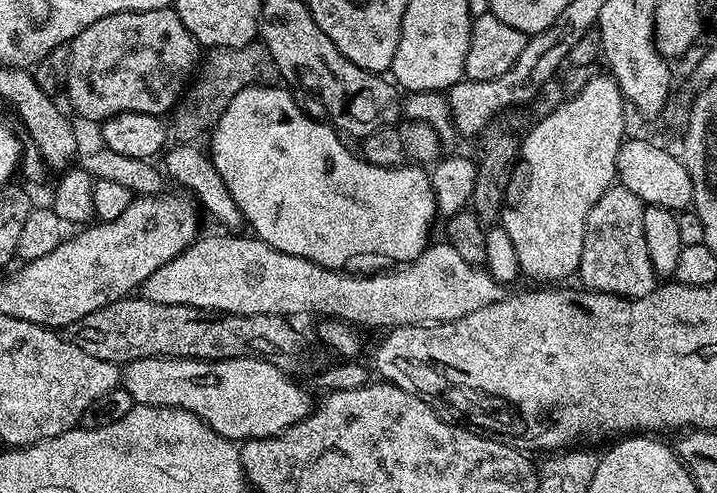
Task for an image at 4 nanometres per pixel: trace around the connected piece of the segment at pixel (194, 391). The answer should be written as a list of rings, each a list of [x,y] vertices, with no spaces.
[[[155,356],[154,358],[138,358],[134,362],[123,365],[120,374],[120,384],[126,390],[126,394],[130,394],[133,405],[145,404],[146,406],[154,406],[155,408],[181,408],[187,412],[193,412],[199,420],[206,422],[206,426],[210,426],[220,436],[233,442],[243,442],[245,440],[261,440],[267,436],[278,436],[285,432],[290,426],[297,424],[299,420],[305,420],[309,412],[314,407],[314,400],[308,397],[308,392],[300,384],[295,384],[293,377],[287,372],[283,372],[278,366],[274,366],[265,360],[259,360],[253,356],[239,356],[238,358],[230,358],[229,360],[180,360],[177,356]]]

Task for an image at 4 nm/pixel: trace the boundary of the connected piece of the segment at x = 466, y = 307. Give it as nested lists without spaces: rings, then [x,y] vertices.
[[[220,234],[224,236],[204,236],[201,235],[193,244],[186,250],[182,250],[182,254],[178,254],[170,262],[166,262],[162,266],[158,266],[158,270],[154,270],[154,274],[150,274],[150,278],[146,278],[142,285],[143,299],[150,302],[162,302],[166,306],[194,306],[201,308],[207,312],[225,312],[226,314],[238,314],[239,316],[253,316],[254,314],[270,314],[271,316],[282,316],[285,318],[297,318],[303,312],[313,312],[319,318],[331,318],[334,320],[343,320],[345,324],[353,326],[361,326],[365,324],[368,328],[380,328],[379,330],[391,330],[393,328],[401,328],[402,326],[410,326],[411,324],[445,324],[451,320],[458,318],[466,318],[466,314],[474,314],[474,310],[482,310],[484,306],[490,306],[494,302],[503,300],[506,292],[502,285],[494,277],[492,277],[488,269],[478,265],[466,262],[466,258],[462,258],[462,254],[458,254],[458,250],[454,250],[454,246],[450,242],[444,244],[429,243],[425,248],[424,253],[418,258],[414,258],[409,264],[401,264],[399,266],[389,267],[387,270],[377,270],[371,274],[357,274],[354,272],[335,272],[333,268],[326,266],[318,266],[314,262],[310,262],[301,256],[294,254],[286,254],[282,250],[278,250],[274,246],[270,246],[265,240],[257,238],[255,235],[247,234],[248,236],[240,236],[244,234]]]

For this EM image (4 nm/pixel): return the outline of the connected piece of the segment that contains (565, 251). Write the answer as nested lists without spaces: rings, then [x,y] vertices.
[[[611,75],[596,76],[593,80],[588,80],[576,93],[569,95],[558,106],[558,110],[554,110],[550,114],[539,117],[535,122],[536,125],[528,132],[528,137],[522,140],[522,164],[528,167],[528,185],[524,188],[524,193],[520,196],[516,208],[512,206],[505,207],[502,215],[502,227],[506,230],[506,234],[510,234],[510,242],[514,242],[514,251],[518,253],[518,262],[520,263],[520,271],[525,277],[533,276],[536,280],[546,280],[542,282],[564,282],[567,276],[575,277],[580,271],[580,263],[582,262],[582,246],[584,245],[584,235],[586,234],[586,218],[590,214],[590,210],[594,206],[594,202],[598,202],[598,198],[602,198],[602,194],[606,194],[606,190],[613,187],[616,180],[616,155],[626,139],[624,133],[624,108],[626,109],[626,101],[620,87],[616,85],[616,81]]]

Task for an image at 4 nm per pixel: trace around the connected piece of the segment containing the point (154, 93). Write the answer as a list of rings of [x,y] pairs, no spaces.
[[[175,7],[146,10],[145,12],[119,12],[98,18],[94,26],[86,26],[82,34],[70,41],[70,66],[66,97],[72,103],[71,111],[84,120],[102,122],[114,114],[137,112],[163,117],[171,113],[188,88],[202,56],[201,45],[182,26]]]

